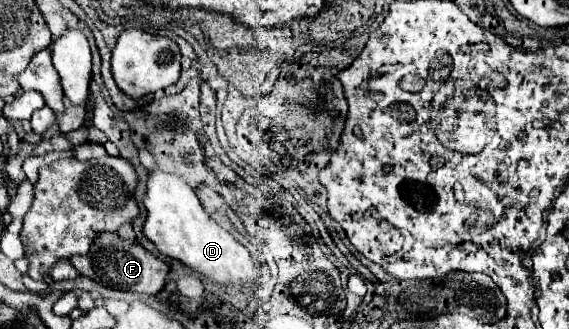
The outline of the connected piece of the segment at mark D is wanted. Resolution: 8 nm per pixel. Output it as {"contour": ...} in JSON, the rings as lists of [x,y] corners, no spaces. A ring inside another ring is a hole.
{"contour":[[[160,168],[150,170],[142,204],[148,212],[144,222],[144,236],[152,240],[164,256],[176,258],[216,282],[234,284],[252,282],[256,278],[256,266],[248,250],[206,214],[194,190],[184,182],[184,178],[162,172]]]}

